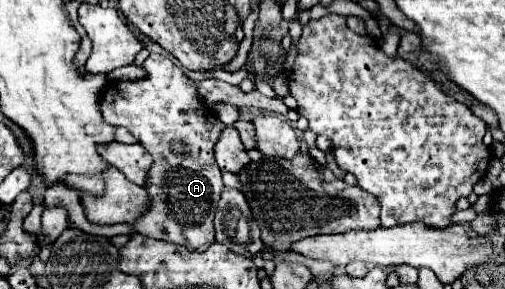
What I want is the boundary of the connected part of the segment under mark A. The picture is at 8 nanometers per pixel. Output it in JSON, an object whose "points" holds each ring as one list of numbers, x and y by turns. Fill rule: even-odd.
{"points":[[151,53,143,63,143,69,147,71,145,79,115,81,115,85,107,87,101,99,105,121,115,127,125,127,155,159,145,185,151,195,151,205,133,227,145,237,183,245,191,251,205,251,215,241,213,217,225,187,221,169,213,157,213,147,223,123,215,113,211,115,205,103,201,103,193,81,187,79,169,57],[173,139,185,141,189,153,175,155,169,145]]}

